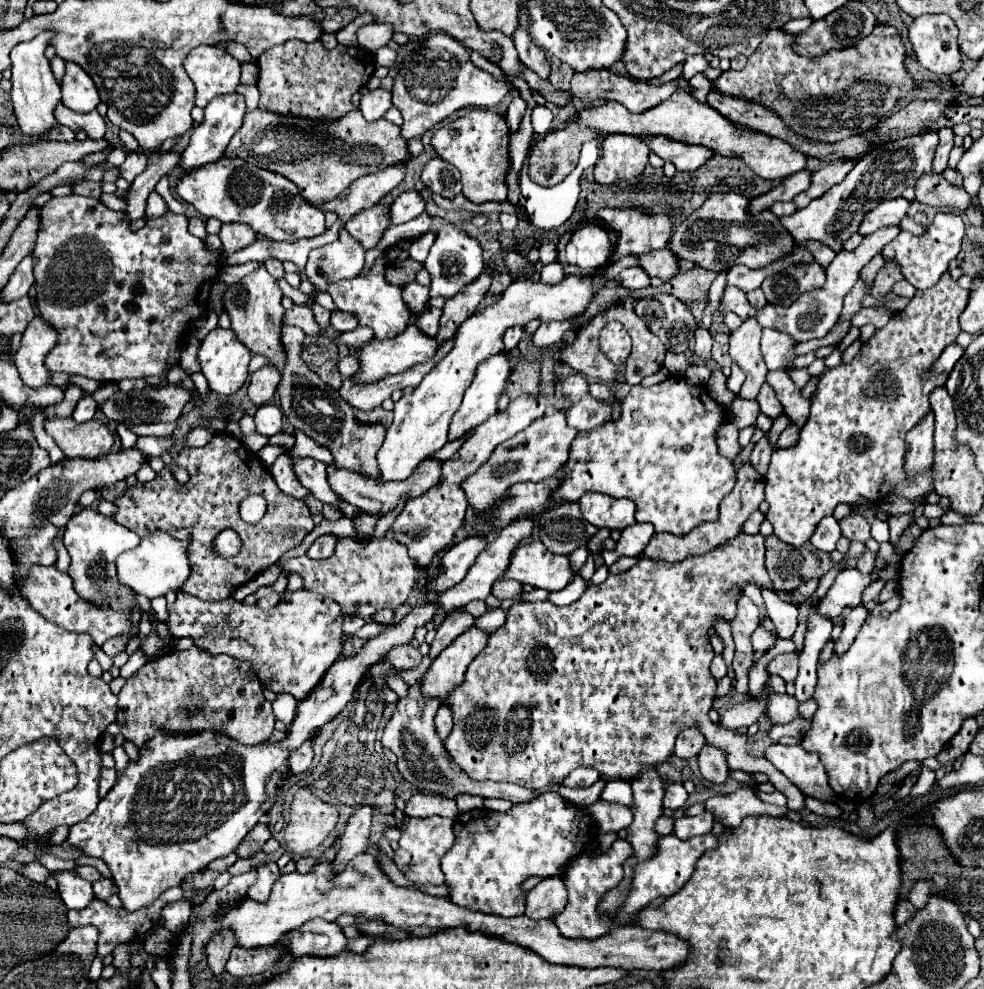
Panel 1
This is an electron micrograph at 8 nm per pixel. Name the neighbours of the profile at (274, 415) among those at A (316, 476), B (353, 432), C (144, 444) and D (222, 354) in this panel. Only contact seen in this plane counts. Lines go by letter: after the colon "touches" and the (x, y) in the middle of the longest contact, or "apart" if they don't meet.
A: apart
B: touches (283, 415)
C: apart
D: apart

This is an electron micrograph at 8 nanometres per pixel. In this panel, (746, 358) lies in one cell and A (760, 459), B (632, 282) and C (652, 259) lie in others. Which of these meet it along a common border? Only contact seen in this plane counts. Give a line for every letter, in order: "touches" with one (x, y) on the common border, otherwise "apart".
A: apart
B: apart
C: apart

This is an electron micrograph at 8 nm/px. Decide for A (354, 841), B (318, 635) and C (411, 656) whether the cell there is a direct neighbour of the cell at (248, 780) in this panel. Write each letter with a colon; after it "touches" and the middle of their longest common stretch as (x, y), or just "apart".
A: apart
B: touches (318, 682)
C: touches (392, 647)

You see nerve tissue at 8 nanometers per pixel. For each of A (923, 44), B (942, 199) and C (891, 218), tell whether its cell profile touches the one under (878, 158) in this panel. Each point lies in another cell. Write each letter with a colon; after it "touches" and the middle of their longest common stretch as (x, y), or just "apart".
A: apart
B: touches (920, 176)
C: touches (873, 207)

